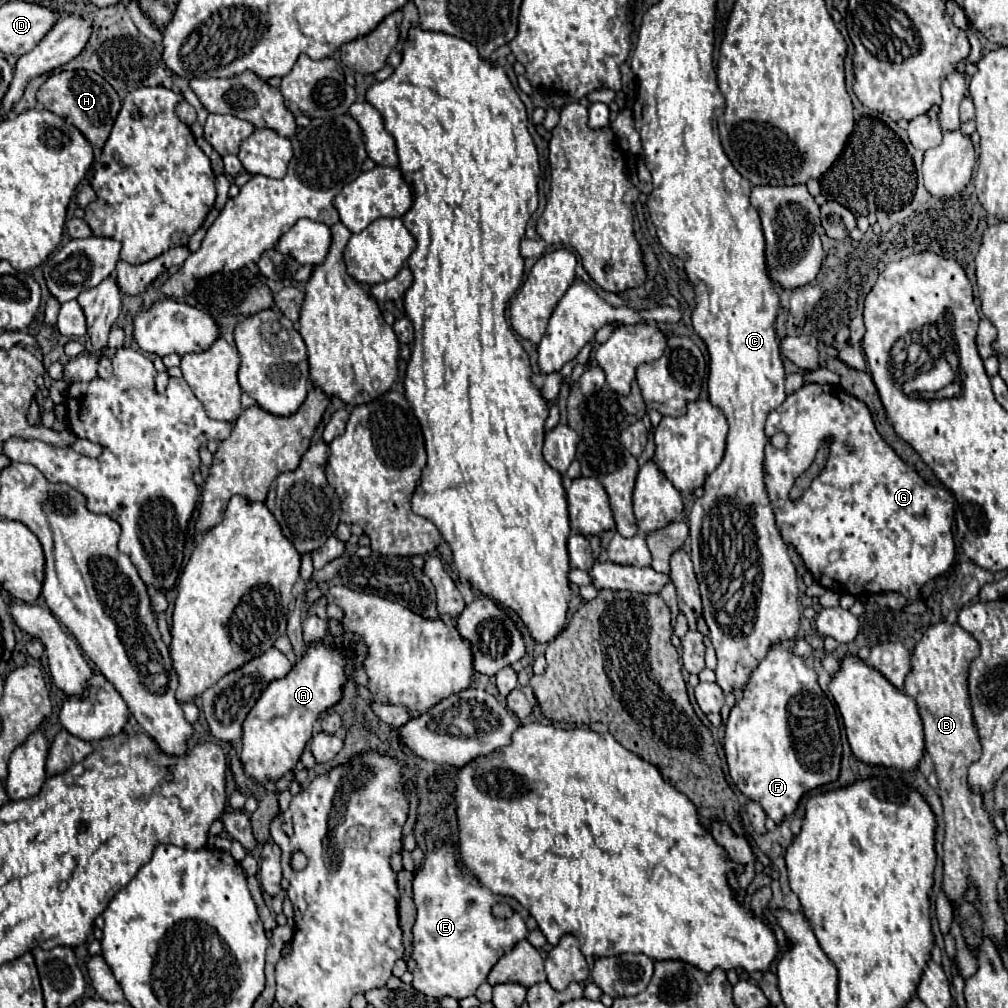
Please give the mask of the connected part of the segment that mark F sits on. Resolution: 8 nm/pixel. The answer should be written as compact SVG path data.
M774 645L770 649L768 657L762 659L758 669L752 673L744 697L732 707L724 733L724 751L734 785L746 797L760 803L764 813L774 823L780 823L786 815L792 815L808 791L838 779L842 743L836 709L820 689L816 671L808 667L804 659L796 657L786 645Z

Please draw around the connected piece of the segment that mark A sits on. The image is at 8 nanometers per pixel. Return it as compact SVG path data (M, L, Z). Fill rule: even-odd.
M326 645L308 647L302 659L292 667L286 679L278 679L266 687L258 703L250 709L242 725L240 761L246 775L256 781L278 781L300 761L306 743L312 737L312 727L320 713L340 701L340 691L346 681L346 651L328 649Z

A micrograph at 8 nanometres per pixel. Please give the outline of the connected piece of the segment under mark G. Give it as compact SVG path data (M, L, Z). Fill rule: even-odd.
M802 385L796 393L788 395L780 407L788 409L786 413L784 409L782 413L778 409L768 415L766 435L772 437L776 431L784 431L790 433L790 443L786 451L766 445L766 487L776 511L776 525L782 539L796 547L806 567L822 587L840 595L898 591L908 599L904 607L906 613L926 613L926 603L922 601L920 589L924 583L944 575L950 569L956 553L952 535L952 493L944 487L928 485L912 467L908 467L878 435L866 403L842 391L840 385ZM826 439L830 439L828 473L820 473L800 501L792 503L788 495L794 481L812 465L818 447Z

